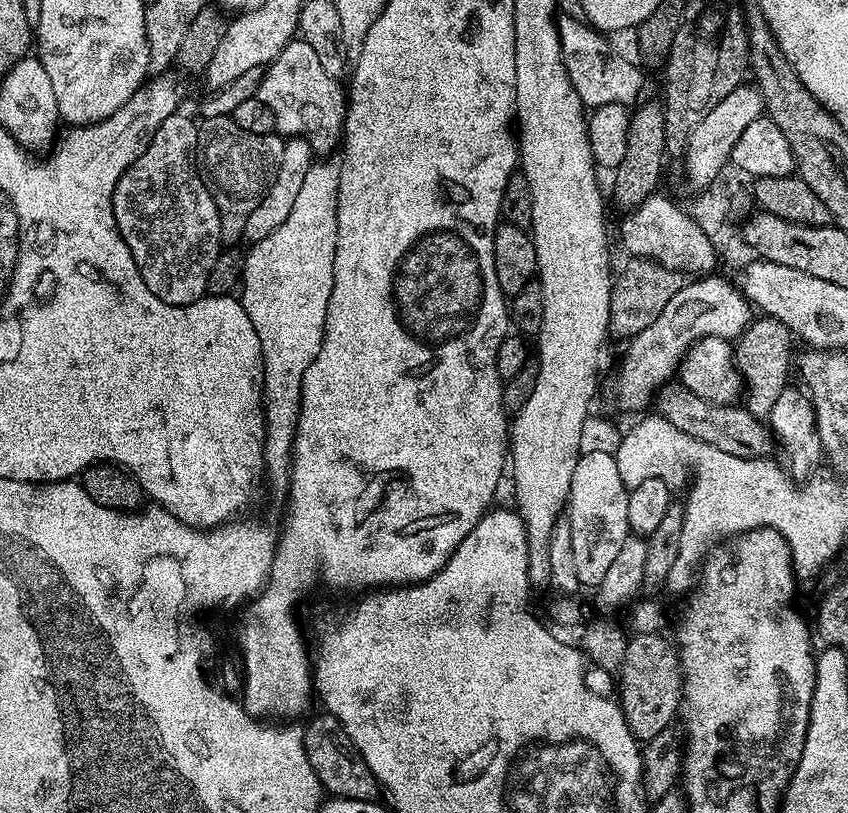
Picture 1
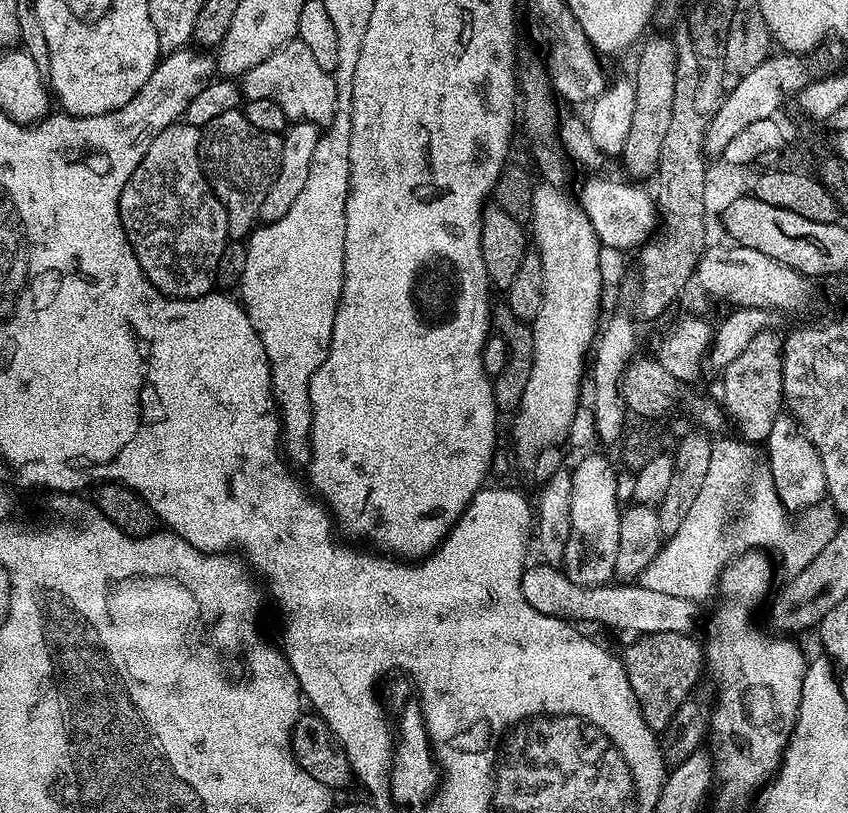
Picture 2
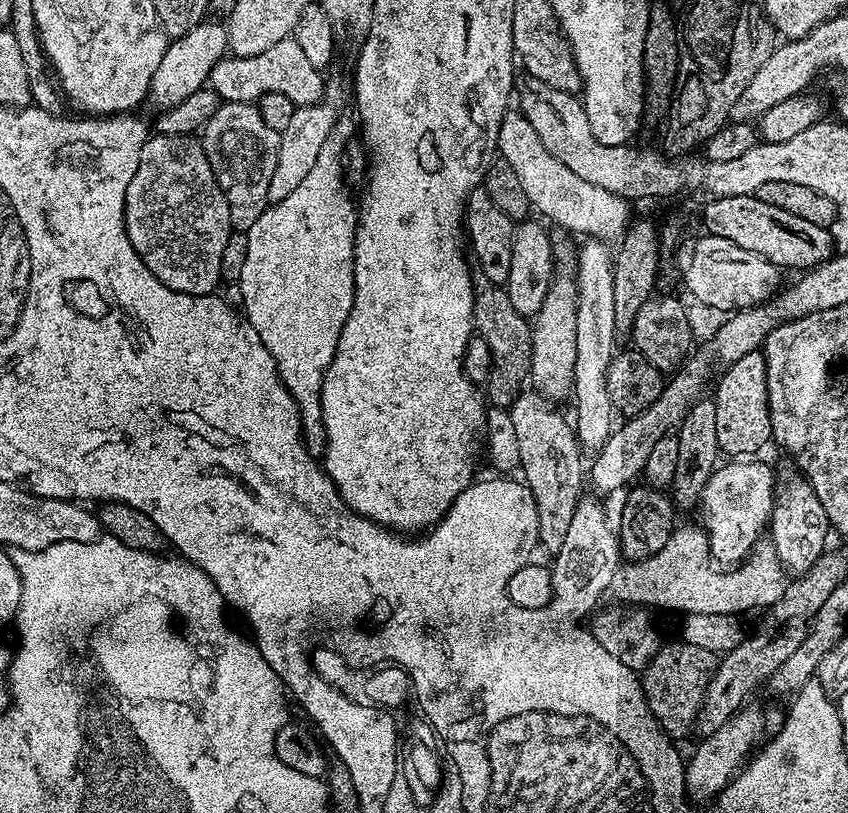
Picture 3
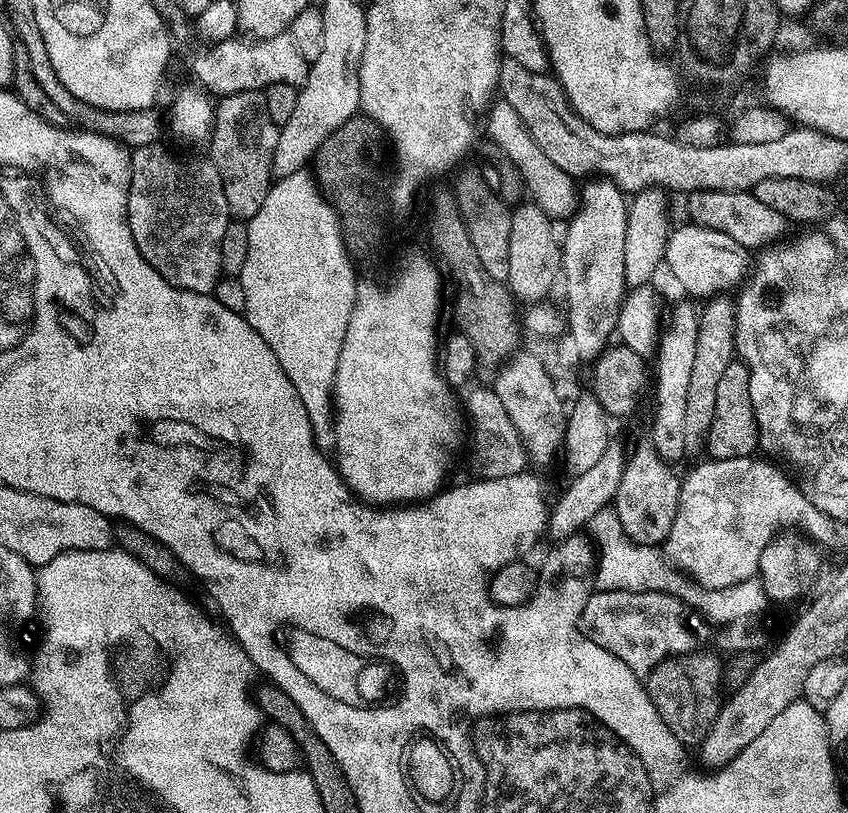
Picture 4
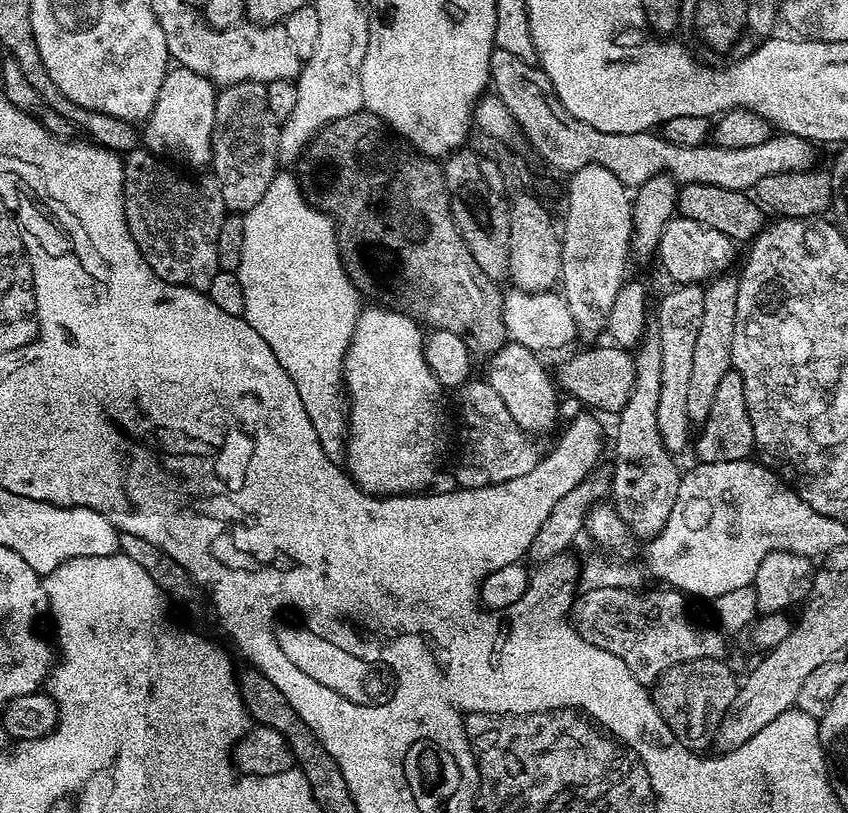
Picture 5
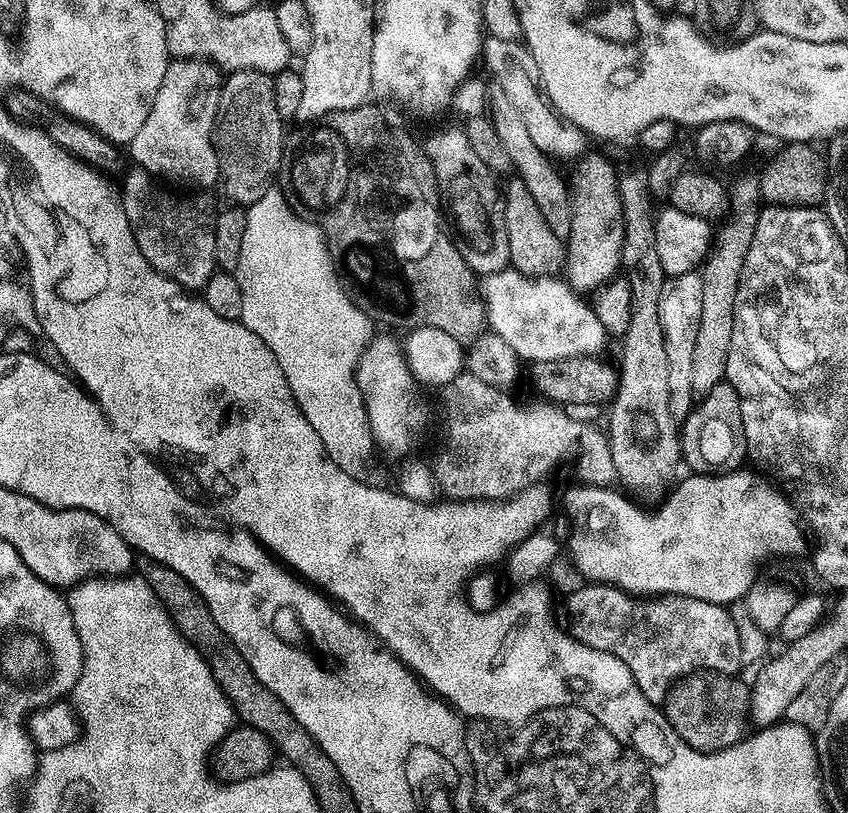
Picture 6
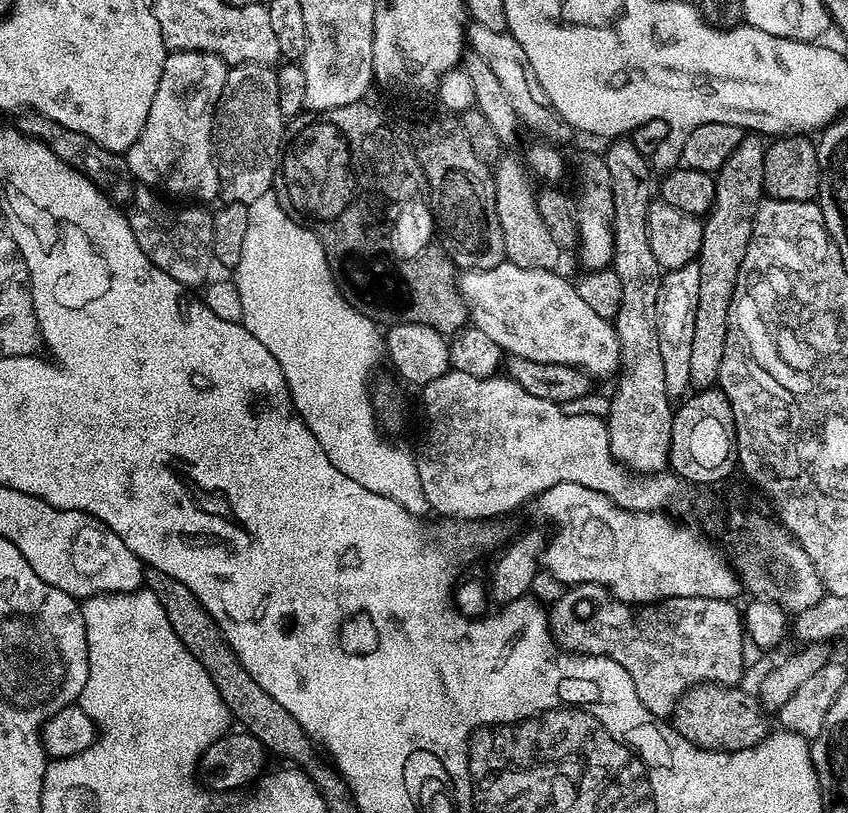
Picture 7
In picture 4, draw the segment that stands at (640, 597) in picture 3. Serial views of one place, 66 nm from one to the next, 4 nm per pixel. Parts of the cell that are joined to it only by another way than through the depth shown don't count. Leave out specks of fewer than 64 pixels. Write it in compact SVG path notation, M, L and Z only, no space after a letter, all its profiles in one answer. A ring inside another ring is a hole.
M606 505L591 519L588 530L591 539L598 547L597 569L595 585L604 592L666 592L671 596L682 601L687 609L696 610L706 621L712 623L712 626L729 624L729 622L737 619L761 615L761 611L770 604L768 595L765 592L765 586L759 580L759 577L752 577L744 580L742 583L735 583L732 588L706 588L696 583L696 581L687 578L681 571L668 572L668 564L665 556L660 552L661 549L651 545L634 545L631 540L624 534L622 530L621 519L618 518L615 507Z

